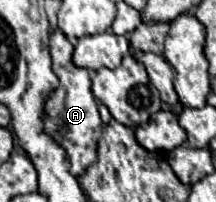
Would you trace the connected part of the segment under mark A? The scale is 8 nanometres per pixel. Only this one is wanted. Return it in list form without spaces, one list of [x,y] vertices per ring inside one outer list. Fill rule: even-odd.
[[[60,30],[50,34],[50,50],[52,50],[52,62],[54,72],[60,80],[58,90],[54,90],[46,102],[46,132],[62,144],[70,156],[72,168],[70,172],[74,176],[82,176],[98,158],[98,140],[102,136],[102,120],[98,114],[98,104],[90,90],[90,76],[84,68],[74,68],[70,64],[70,56],[74,52],[74,46],[62,36]]]

